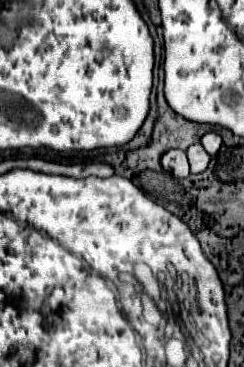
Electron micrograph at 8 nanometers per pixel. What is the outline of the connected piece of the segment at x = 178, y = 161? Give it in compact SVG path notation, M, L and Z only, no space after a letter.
M169 150L167 154L163 154L161 166L165 172L173 174L175 178L187 178L189 176L189 164L187 164L187 156L183 150Z

